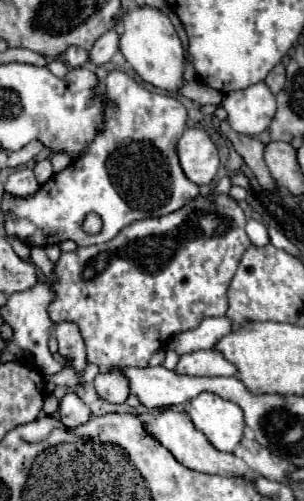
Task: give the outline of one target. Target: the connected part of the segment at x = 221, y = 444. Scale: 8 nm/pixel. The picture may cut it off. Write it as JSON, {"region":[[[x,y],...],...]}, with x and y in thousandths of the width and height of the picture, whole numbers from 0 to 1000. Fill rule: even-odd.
{"region":[[[658,784],[625,800],[618,828],[651,860],[737,904],[763,904],[796,876],[803,828],[796,816],[704,784]]]}

